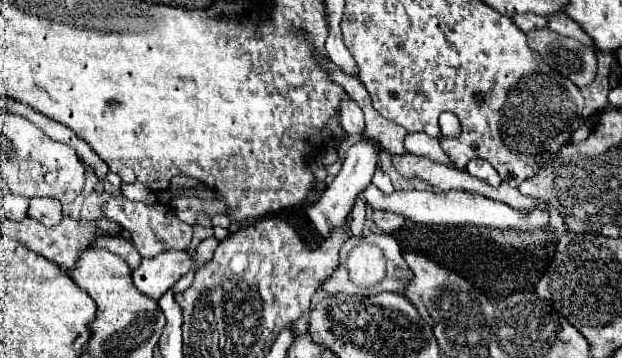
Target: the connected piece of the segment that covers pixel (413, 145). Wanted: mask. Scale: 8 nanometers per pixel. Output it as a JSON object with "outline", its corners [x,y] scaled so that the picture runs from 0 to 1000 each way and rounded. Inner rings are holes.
{"outline":[[[682,369],[653,374],[650,408],[653,408],[653,419],[659,419],[662,430],[688,436],[688,441],[698,441],[698,453],[711,453],[711,458],[717,458],[717,464],[730,464],[730,458],[723,453],[723,441],[717,441],[717,430],[711,425],[704,391],[691,385],[691,380],[682,374]]]}

